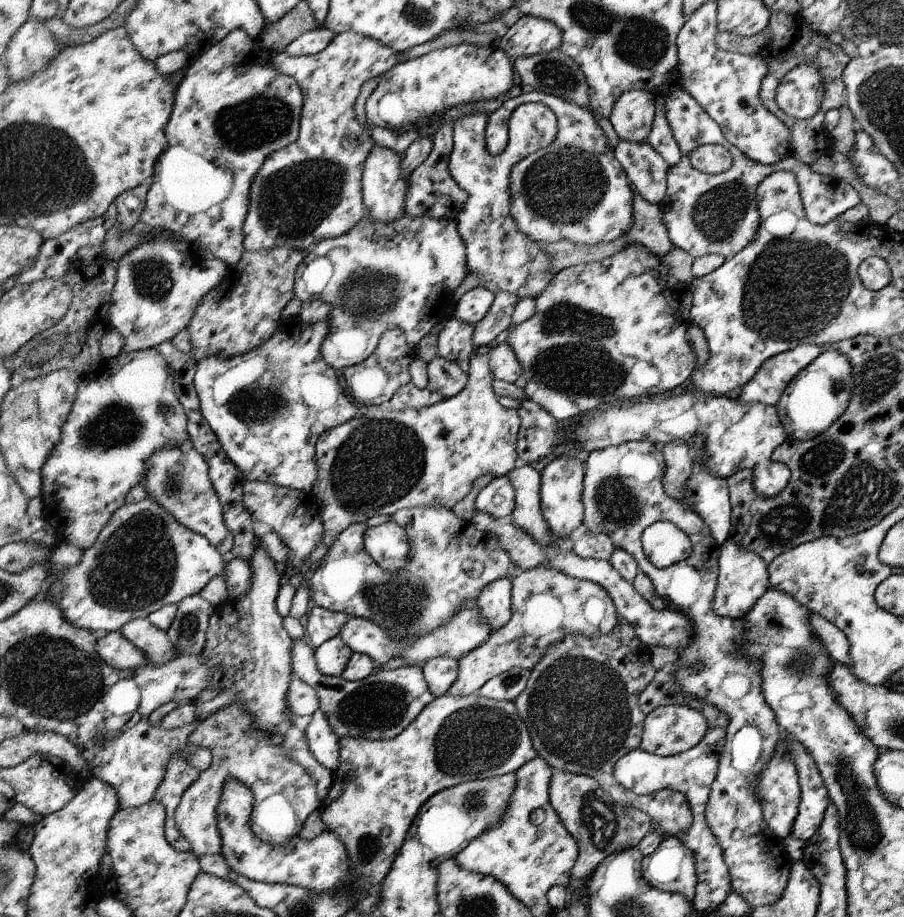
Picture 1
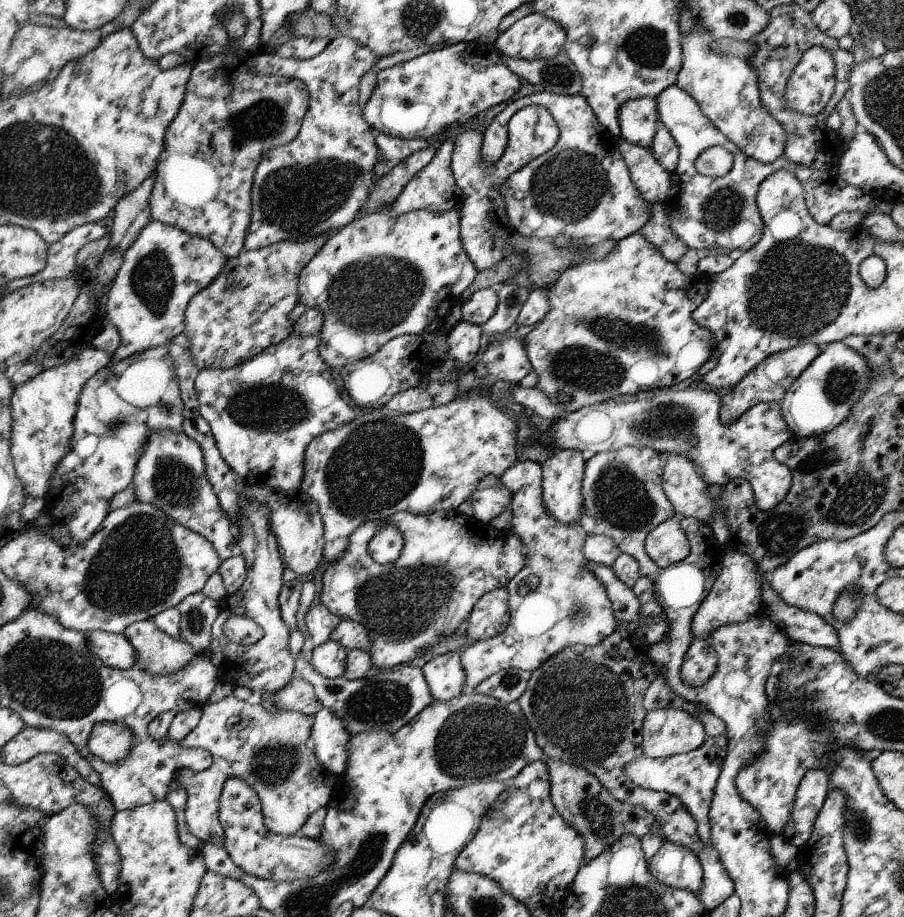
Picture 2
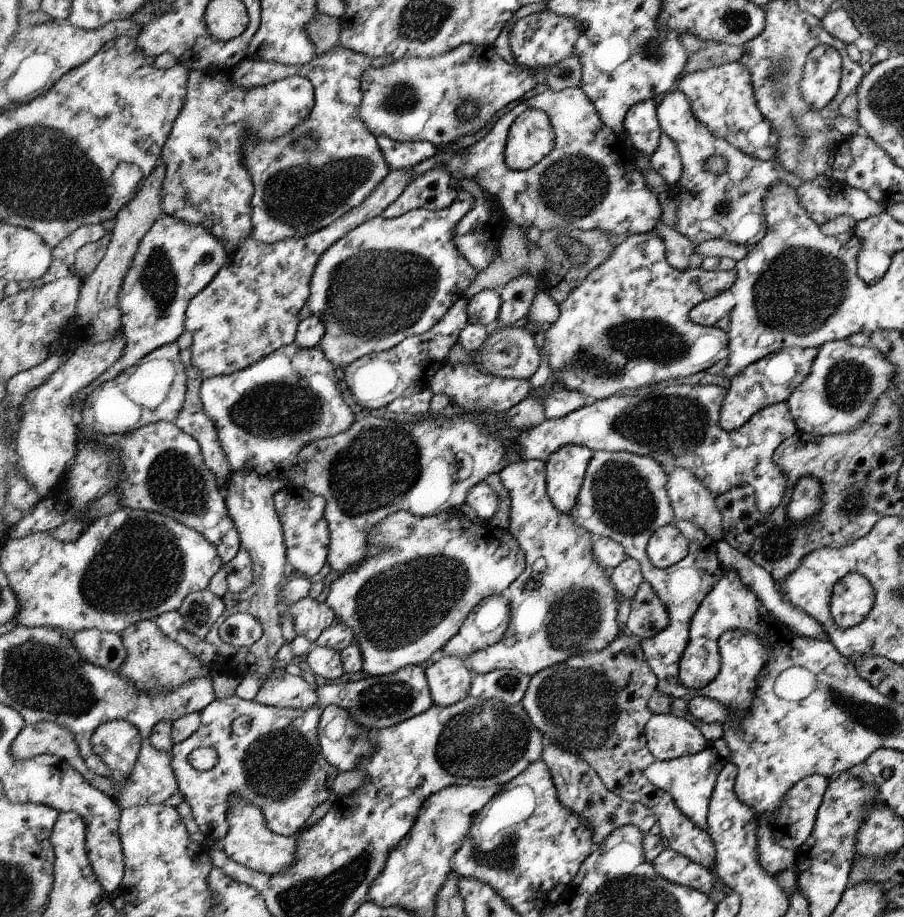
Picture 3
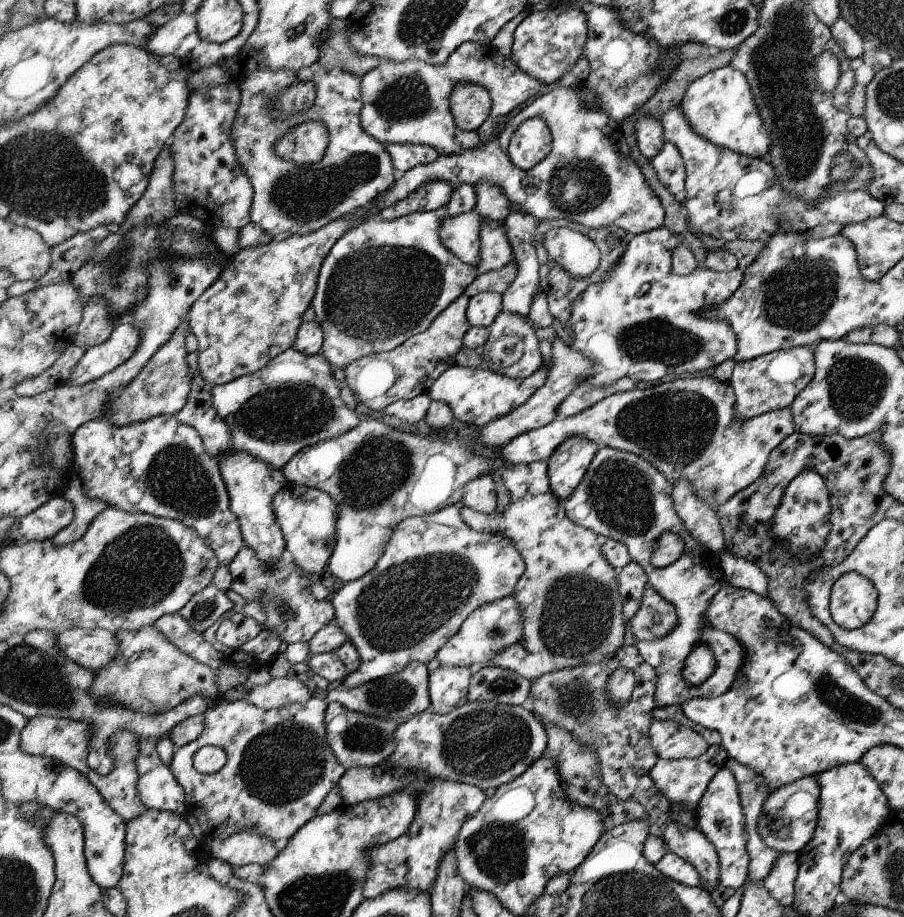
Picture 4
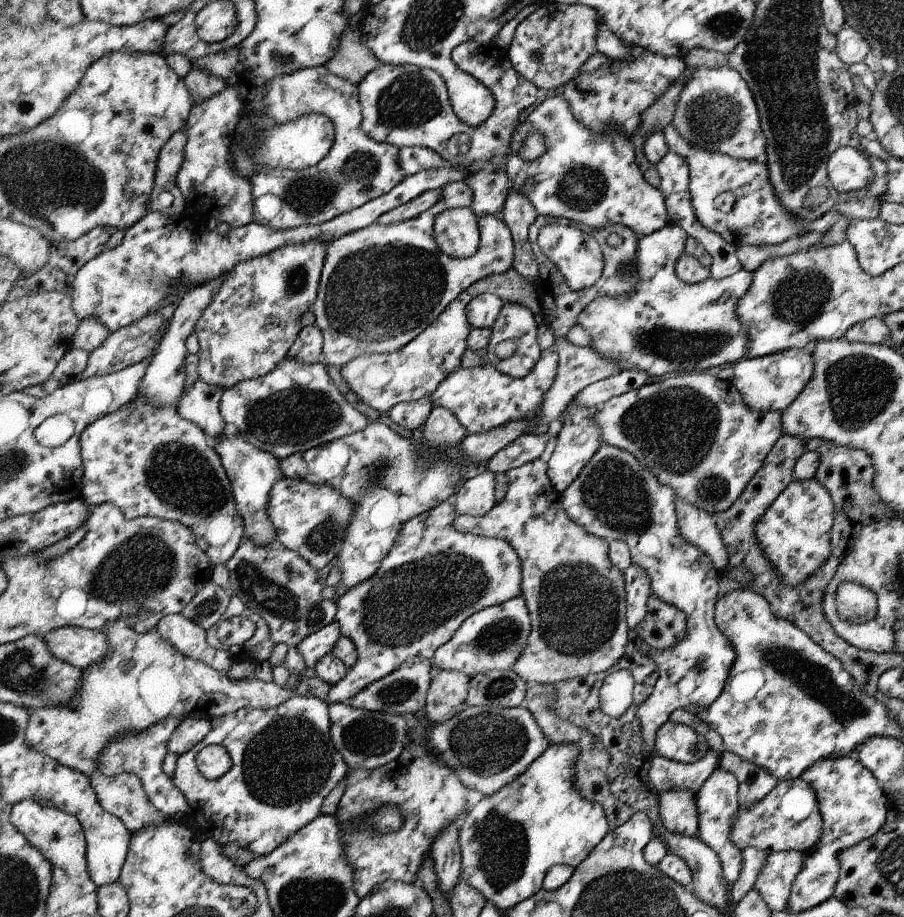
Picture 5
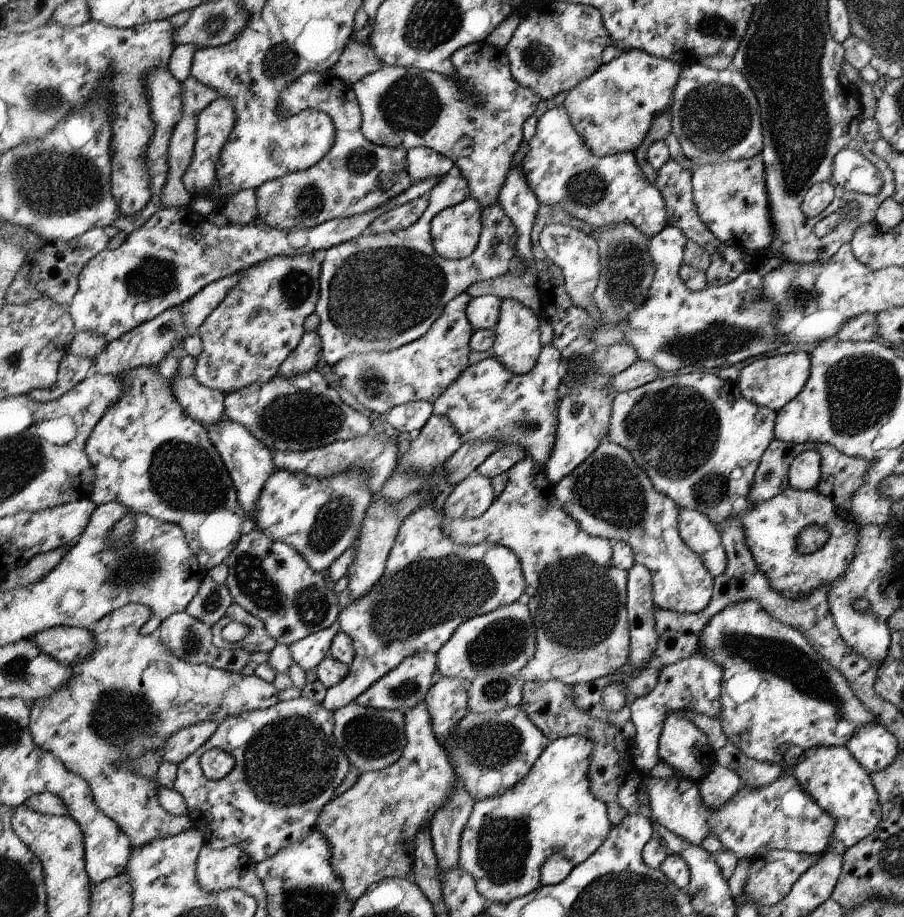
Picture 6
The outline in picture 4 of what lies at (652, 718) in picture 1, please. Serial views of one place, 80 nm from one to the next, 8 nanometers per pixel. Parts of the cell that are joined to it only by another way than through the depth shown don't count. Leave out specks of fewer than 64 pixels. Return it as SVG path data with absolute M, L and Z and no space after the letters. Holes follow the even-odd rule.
M656 714L650 728L651 745L659 759L684 759L702 756L710 746L699 732L676 720L667 720Z

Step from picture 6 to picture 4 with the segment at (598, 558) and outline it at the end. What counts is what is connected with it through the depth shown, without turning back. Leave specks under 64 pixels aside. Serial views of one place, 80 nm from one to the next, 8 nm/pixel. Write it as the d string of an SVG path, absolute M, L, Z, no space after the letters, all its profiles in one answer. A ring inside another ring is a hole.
M544 460L501 467L502 480L511 493L510 506L506 508L506 512L494 511L485 515L468 506L462 508L463 520L470 528L482 532L502 532L515 542L516 549L526 562L526 571L512 594L520 608L520 618L524 626L523 639L502 650L501 654L494 654L485 666L508 669L520 673L520 676L530 681L550 672L578 668L584 662L594 664L600 660L607 661L623 647L627 626L616 569L604 557L603 539L592 530L571 520L565 511L565 502L551 492L548 467Z

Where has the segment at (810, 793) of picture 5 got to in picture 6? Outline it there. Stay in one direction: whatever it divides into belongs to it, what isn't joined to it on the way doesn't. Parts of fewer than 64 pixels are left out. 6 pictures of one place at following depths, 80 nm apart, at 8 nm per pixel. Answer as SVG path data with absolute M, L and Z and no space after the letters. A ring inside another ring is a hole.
M784 772L773 783L760 788L742 788L740 786L738 794L731 802L714 810L703 801L698 784L682 779L680 776L672 775L667 779L661 779L648 774L643 784L646 786L647 795L650 798L653 818L662 827L667 828L674 838L680 837L690 844L701 846L707 836L718 837L724 848L736 853L740 859L750 859L754 854L776 849L809 855L822 854L828 848L835 831L835 818L828 816L828 813L816 804L816 801L803 790L794 775Z

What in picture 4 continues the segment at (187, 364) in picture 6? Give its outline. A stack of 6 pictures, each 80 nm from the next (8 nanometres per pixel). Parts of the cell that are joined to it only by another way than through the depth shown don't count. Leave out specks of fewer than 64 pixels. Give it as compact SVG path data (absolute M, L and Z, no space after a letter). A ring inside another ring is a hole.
M198 352L188 355L193 375L192 396L186 408L177 414L177 417L182 424L193 426L202 434L208 452L218 461L220 456L226 456L229 451L231 431L212 404L213 385L208 384L204 378L199 358Z

